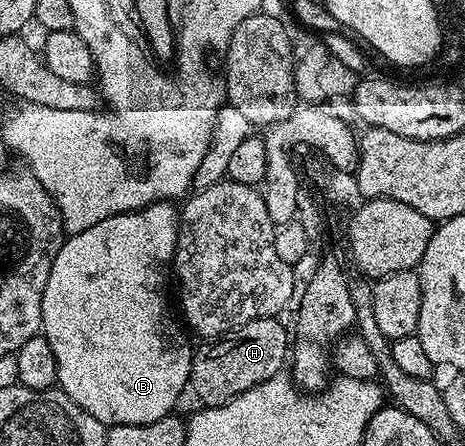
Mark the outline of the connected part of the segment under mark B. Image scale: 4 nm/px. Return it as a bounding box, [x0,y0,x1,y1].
[41,201,192,427]

